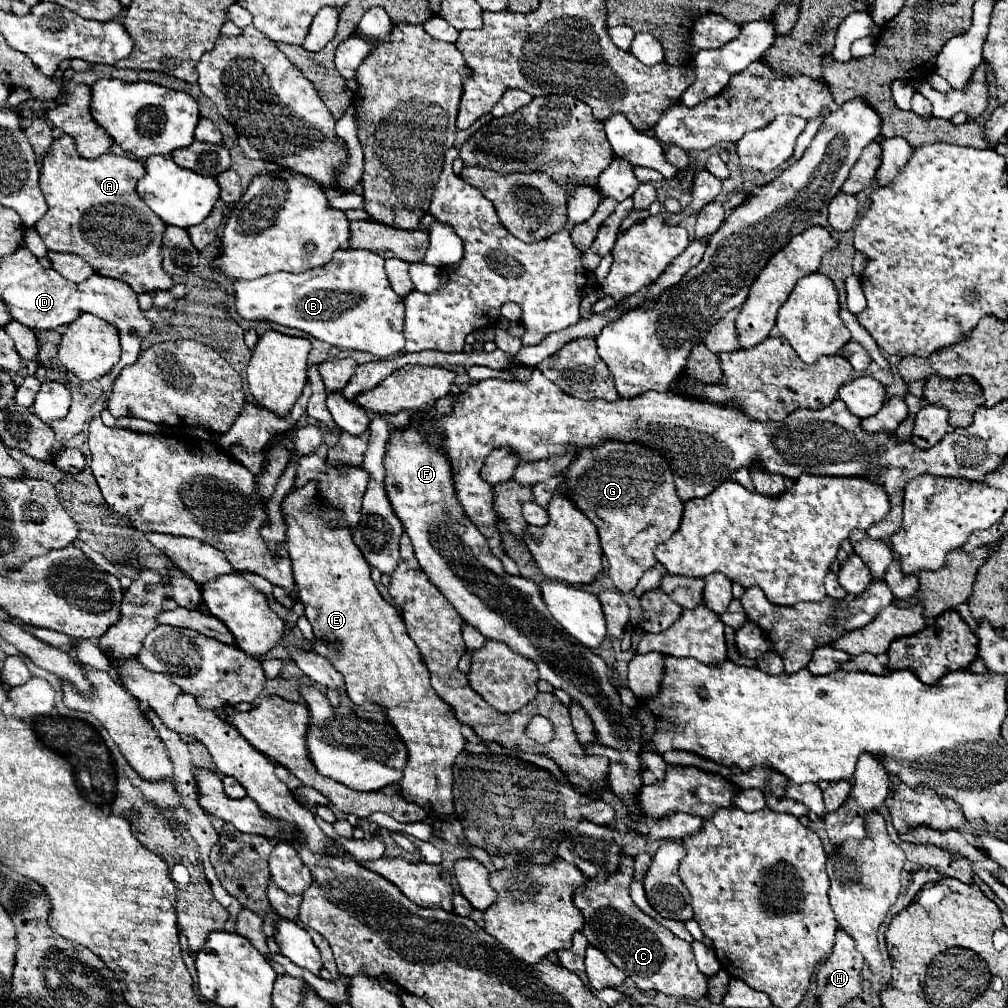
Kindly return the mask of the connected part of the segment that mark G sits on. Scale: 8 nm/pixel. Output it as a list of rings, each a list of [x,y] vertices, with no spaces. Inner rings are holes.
[[[605,440],[603,444],[587,446],[581,448],[577,458],[571,462],[571,466],[557,476],[557,482],[537,482],[533,486],[535,502],[543,508],[549,506],[549,500],[555,494],[555,488],[565,482],[565,490],[571,498],[571,502],[597,526],[599,538],[601,538],[601,548],[603,554],[607,556],[609,562],[609,576],[613,584],[617,586],[619,592],[631,592],[639,578],[651,570],[657,560],[655,560],[655,546],[667,538],[673,536],[673,532],[679,528],[681,514],[683,514],[683,502],[679,500],[675,492],[675,480],[673,472],[667,466],[667,462],[653,452],[651,448],[639,444],[639,442],[615,442],[615,440]]]

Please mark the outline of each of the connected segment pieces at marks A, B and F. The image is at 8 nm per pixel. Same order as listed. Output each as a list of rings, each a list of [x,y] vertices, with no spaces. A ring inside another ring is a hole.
[[[59,136],[43,158],[39,188],[49,204],[47,214],[35,224],[41,240],[49,250],[55,252],[75,252],[85,258],[93,270],[101,276],[117,278],[127,282],[137,294],[169,290],[173,286],[173,278],[165,274],[161,266],[161,236],[165,230],[165,222],[157,218],[141,198],[137,198],[135,186],[137,180],[143,178],[145,168],[143,162],[129,156],[113,156],[105,154],[101,158],[81,158],[77,150],[73,150],[73,140]]]
[[[335,250],[333,258],[321,266],[301,274],[277,272],[267,274],[257,280],[235,280],[235,308],[243,320],[259,320],[259,322],[275,322],[287,328],[303,330],[317,340],[323,340],[337,348],[351,348],[371,352],[379,358],[389,358],[399,354],[405,346],[403,336],[403,316],[405,306],[403,298],[397,296],[385,274],[385,260],[369,250]]]
[[[409,422],[405,428],[395,428],[391,432],[383,456],[385,492],[413,542],[413,552],[421,570],[451,606],[455,606],[465,622],[475,626],[485,638],[501,640],[513,652],[531,658],[539,668],[541,680],[565,690],[587,710],[603,746],[609,746],[623,756],[623,762],[611,762],[611,792],[625,804],[631,820],[639,822],[643,816],[637,804],[643,786],[639,776],[641,722],[637,722],[633,710],[619,700],[615,686],[607,678],[605,660],[593,654],[587,646],[581,646],[581,642],[565,634],[565,630],[553,622],[533,580],[507,574],[501,560],[491,554],[485,536],[465,516],[457,500],[443,438],[441,428]]]

